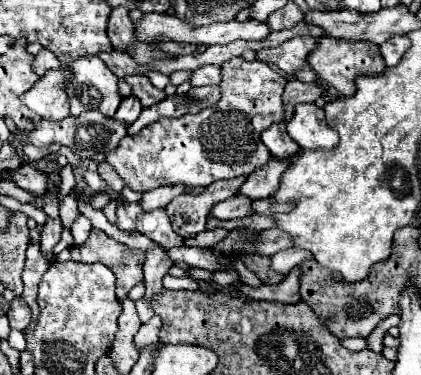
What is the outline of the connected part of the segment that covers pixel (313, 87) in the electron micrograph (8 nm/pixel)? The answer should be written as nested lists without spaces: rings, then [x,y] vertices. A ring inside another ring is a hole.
[[[296,78],[288,80],[286,90],[284,90],[284,96],[282,96],[282,100],[284,100],[284,112],[286,112],[286,118],[284,120],[288,122],[292,118],[294,106],[298,102],[314,102],[316,98],[320,98],[322,90],[324,88],[320,84],[302,84]]]

